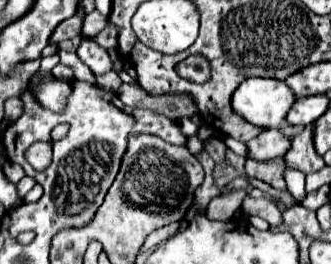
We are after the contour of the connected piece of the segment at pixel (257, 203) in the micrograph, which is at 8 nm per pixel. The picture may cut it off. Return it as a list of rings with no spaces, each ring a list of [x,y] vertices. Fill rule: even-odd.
[[[250,195],[244,199],[242,203],[242,209],[248,213],[248,215],[258,215],[262,219],[266,219],[270,223],[270,227],[278,227],[280,221],[282,221],[282,213],[278,209],[278,205],[270,199],[252,199]]]

